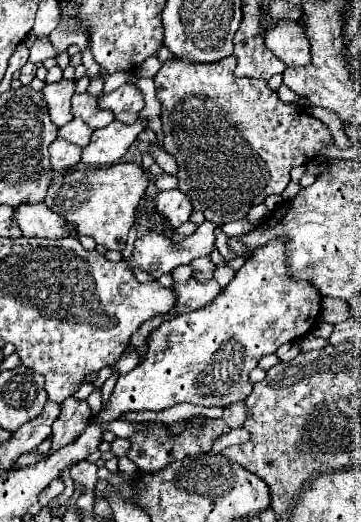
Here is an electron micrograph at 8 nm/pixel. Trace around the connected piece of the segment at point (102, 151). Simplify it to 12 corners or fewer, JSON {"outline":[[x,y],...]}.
{"outline":[[112,121],[96,129],[82,163],[116,163],[144,129]]}

